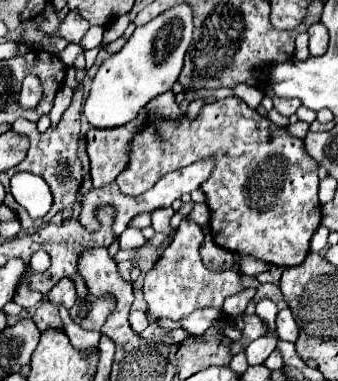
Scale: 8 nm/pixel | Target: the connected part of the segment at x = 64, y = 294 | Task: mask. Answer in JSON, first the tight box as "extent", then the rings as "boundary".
{"extent":[48,280,76,308],"boundary":[[[60,280],[50,292],[48,292],[48,298],[58,304],[62,302],[66,308],[70,308],[74,302],[76,302],[76,288],[74,288],[74,280]]]}

